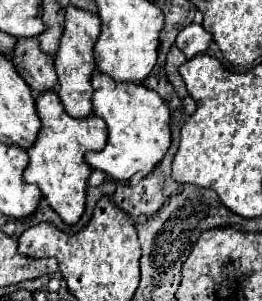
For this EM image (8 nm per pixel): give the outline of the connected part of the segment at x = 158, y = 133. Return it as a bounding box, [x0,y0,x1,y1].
[85,72,171,180]

